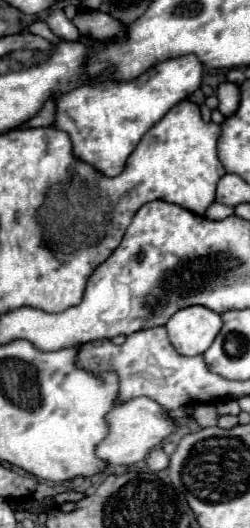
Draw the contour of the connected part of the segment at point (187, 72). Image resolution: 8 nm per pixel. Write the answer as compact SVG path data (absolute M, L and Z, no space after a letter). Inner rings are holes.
M196 56L168 58L132 80L116 80L116 68L110 66L96 74L94 80L56 94L54 128L66 132L72 140L74 158L94 166L106 176L118 176L126 168L126 158L138 146L138 138L148 132L172 106L186 100L200 88L202 64Z

